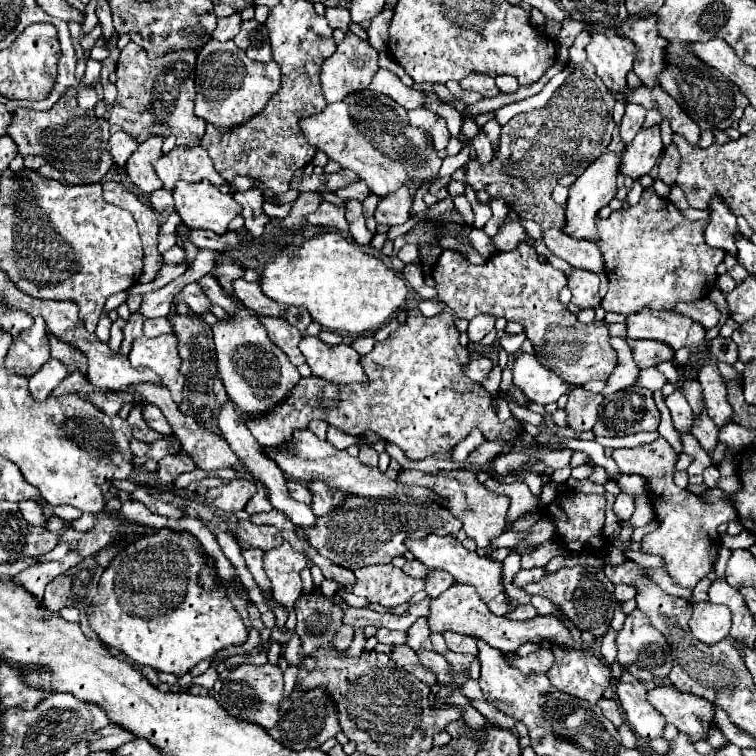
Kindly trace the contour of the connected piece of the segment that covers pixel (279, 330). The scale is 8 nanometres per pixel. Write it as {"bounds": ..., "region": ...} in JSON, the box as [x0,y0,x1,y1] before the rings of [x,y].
{"bounds":[260,316,306,366],"region":[[[260,316],[260,322],[266,326],[270,340],[288,356],[288,360],[294,366],[300,366],[306,362],[298,348],[302,334],[292,324],[288,324],[284,318],[266,318],[266,316]]]}

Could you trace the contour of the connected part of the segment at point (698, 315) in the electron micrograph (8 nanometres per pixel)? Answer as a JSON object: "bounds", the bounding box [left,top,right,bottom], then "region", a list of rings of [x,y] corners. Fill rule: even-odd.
{"bounds":[674,298,722,328],"region":[[[704,298],[700,302],[680,302],[674,310],[690,316],[694,322],[702,322],[704,328],[714,328],[722,316],[718,306],[710,298]]]}

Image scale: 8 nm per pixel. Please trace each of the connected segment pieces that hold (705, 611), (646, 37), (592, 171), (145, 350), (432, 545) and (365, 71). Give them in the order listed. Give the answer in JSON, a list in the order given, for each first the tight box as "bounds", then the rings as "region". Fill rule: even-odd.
[{"bounds":[688,602,730,644],"region":[[[694,602],[694,614],[688,622],[694,638],[704,644],[718,644],[720,640],[728,638],[730,614],[726,606],[716,606],[712,602]]]},{"bounds":[618,14,668,86],"region":[[[648,14],[648,18],[626,18],[618,32],[634,40],[636,58],[634,72],[642,80],[644,86],[656,86],[658,74],[664,68],[664,46],[668,44],[658,36],[656,30],[656,14]]]},{"bounds":[564,152,622,240],"region":[[[606,152],[602,154],[598,160],[594,160],[582,176],[576,178],[576,182],[570,186],[570,196],[568,196],[568,204],[566,204],[566,228],[564,232],[570,234],[572,238],[586,238],[586,240],[596,240],[596,214],[602,206],[606,206],[614,196],[616,196],[616,176],[618,170],[616,166],[620,166],[620,154],[622,152]]]},{"bounds":[128,334,186,404],"region":[[[174,334],[158,338],[146,338],[146,336],[136,338],[136,342],[132,342],[128,360],[132,366],[146,366],[156,374],[160,374],[174,402],[176,404],[182,402],[182,388],[186,378],[180,372],[182,360],[178,356],[178,338]]]},{"bounds":[408,534,516,616],"region":[[[428,534],[426,538],[408,538],[408,550],[414,554],[416,560],[420,560],[426,568],[436,570],[442,568],[446,572],[450,572],[454,576],[456,582],[462,584],[470,584],[476,588],[476,592],[480,594],[480,598],[484,600],[484,604],[496,614],[496,616],[506,616],[508,612],[512,612],[512,608],[516,606],[514,600],[510,600],[504,594],[502,588],[502,564],[500,562],[492,562],[490,558],[480,558],[476,552],[468,552],[454,536],[438,536],[438,534]]]},{"bounds":[320,32,378,102],"region":[[[348,32],[342,40],[342,44],[338,44],[336,52],[324,62],[322,66],[322,74],[320,74],[320,80],[322,80],[322,88],[324,88],[324,98],[326,102],[338,102],[342,100],[346,94],[350,92],[358,92],[358,90],[364,90],[368,88],[372,76],[376,74],[378,70],[378,52],[372,50],[372,46],[364,40],[360,40],[356,34]]]}]

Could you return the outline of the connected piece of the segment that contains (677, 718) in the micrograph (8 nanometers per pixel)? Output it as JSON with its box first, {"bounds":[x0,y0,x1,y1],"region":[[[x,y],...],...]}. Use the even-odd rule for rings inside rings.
{"bounds":[648,686,714,742],"region":[[[674,686],[650,688],[648,702],[652,702],[666,722],[686,732],[694,742],[706,738],[710,724],[714,724],[714,706],[708,700],[696,694],[684,694]]]}

